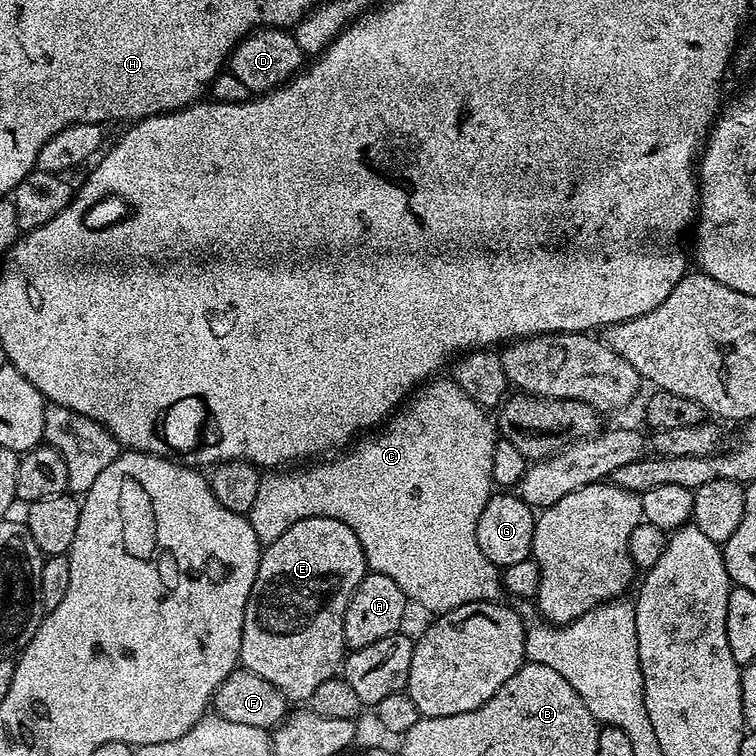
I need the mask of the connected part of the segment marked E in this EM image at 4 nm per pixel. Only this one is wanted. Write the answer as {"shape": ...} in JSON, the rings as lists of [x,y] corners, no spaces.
{"shape":[[[302,518],[302,522],[294,522],[282,538],[267,545],[260,553],[258,574],[246,602],[242,622],[240,664],[258,674],[258,678],[266,678],[266,682],[270,682],[270,686],[274,686],[289,701],[311,701],[314,690],[341,671],[346,655],[346,606],[350,606],[354,590],[369,571],[362,542],[358,542],[358,534],[354,534],[346,522],[338,522],[338,518]]]}

